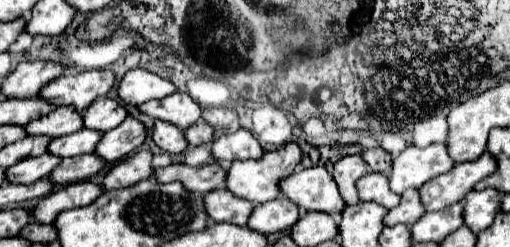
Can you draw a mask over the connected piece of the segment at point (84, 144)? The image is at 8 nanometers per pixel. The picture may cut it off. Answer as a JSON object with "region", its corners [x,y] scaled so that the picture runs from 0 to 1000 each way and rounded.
{"region":[[[149,530],[141,547],[129,555],[114,555],[102,563],[94,579],[94,619],[110,628],[110,636],[149,636],[149,628],[165,628],[165,619],[184,619],[184,579],[192,579],[192,563],[200,555],[196,530]]]}

